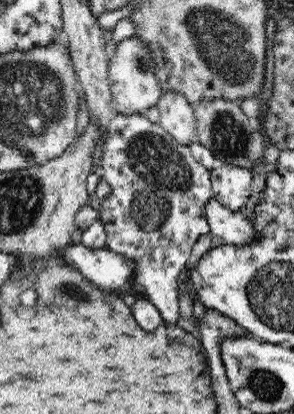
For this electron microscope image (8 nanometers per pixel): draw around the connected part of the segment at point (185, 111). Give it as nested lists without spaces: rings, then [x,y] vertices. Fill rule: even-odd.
[[[166,91],[157,103],[160,126],[166,129],[174,138],[189,146],[198,141],[196,132],[196,114],[189,100],[179,92]]]

